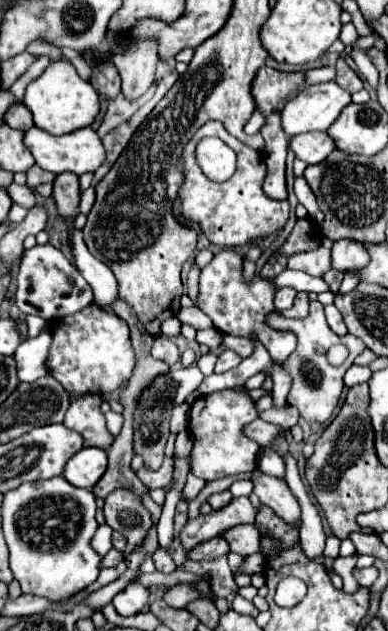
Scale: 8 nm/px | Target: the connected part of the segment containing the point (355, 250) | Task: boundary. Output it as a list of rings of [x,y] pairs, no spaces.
[[[341,239],[333,243],[331,249],[331,269],[337,271],[353,271],[359,267],[365,267],[369,259],[369,253],[365,251],[363,245],[349,241],[349,239]]]

